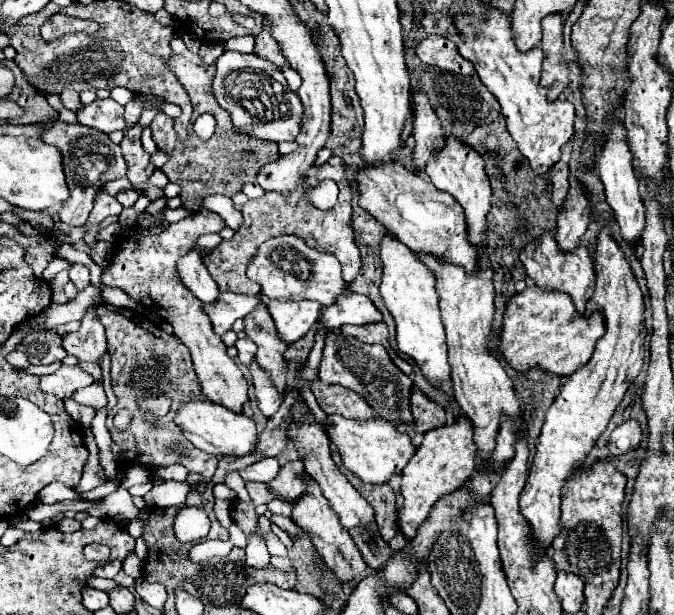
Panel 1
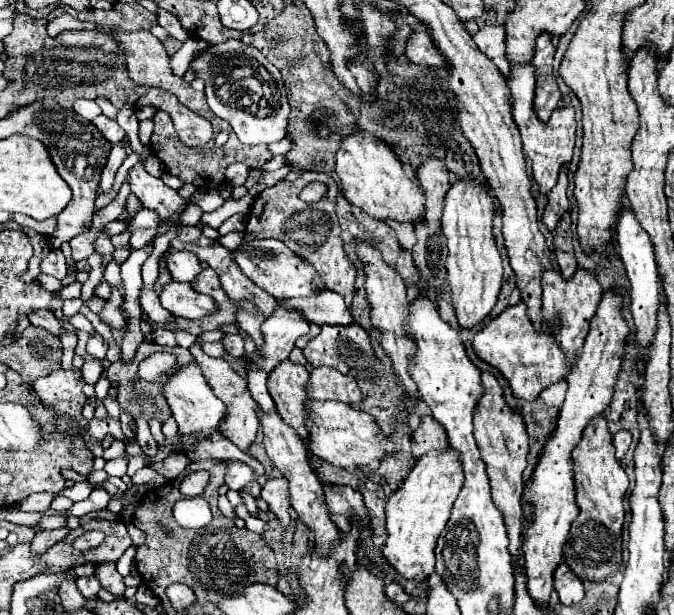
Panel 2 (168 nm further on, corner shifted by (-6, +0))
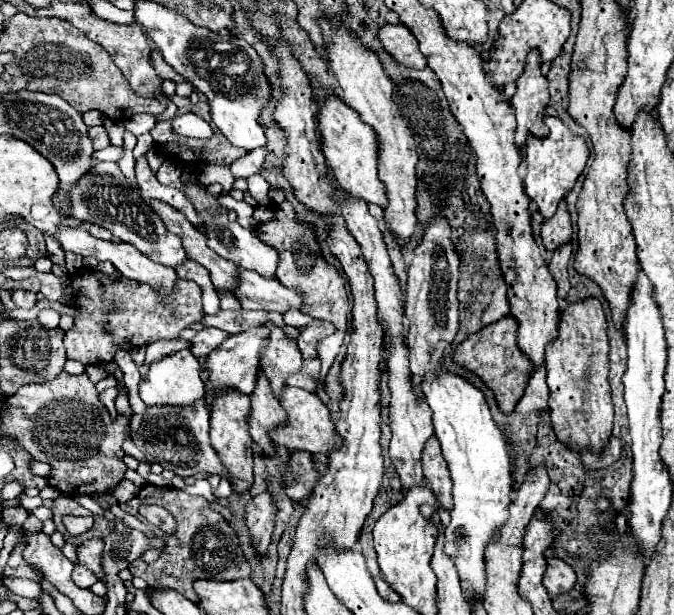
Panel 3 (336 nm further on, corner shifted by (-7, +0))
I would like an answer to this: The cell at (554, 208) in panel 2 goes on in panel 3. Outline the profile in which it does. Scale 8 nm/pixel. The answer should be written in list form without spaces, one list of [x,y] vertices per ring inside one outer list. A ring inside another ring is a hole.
[[[565,201],[559,203],[559,211],[551,219],[543,221],[541,241],[547,251],[555,251],[559,245],[571,241],[571,219],[565,209]]]

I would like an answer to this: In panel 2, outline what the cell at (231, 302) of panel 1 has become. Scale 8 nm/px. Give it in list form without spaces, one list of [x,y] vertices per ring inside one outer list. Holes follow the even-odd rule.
[[[172,281],[168,287],[164,287],[160,303],[172,315],[184,319],[200,319],[204,315],[218,311],[218,305],[212,297],[202,295],[194,291],[190,283],[180,283],[180,281]]]

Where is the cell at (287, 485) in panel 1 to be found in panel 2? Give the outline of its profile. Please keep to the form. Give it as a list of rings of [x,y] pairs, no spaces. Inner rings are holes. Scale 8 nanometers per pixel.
[[[272,477],[262,487],[262,499],[270,505],[270,511],[276,513],[284,527],[290,525],[290,495],[288,495],[288,479]]]

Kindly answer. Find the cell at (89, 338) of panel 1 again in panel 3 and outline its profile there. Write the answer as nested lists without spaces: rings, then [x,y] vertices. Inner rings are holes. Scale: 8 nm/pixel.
[[[11,289],[11,299],[17,307],[23,307],[23,309],[31,309],[37,303],[37,295],[23,289]]]

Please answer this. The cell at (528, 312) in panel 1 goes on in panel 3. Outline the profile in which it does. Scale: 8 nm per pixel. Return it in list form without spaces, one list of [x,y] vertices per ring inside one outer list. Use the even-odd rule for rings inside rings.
[[[507,315],[483,327],[481,331],[469,335],[463,343],[459,343],[459,347],[453,353],[453,361],[457,365],[475,373],[495,393],[495,401],[499,409],[507,415],[513,413],[531,377],[531,363],[527,363],[527,359],[519,355],[519,347],[515,347],[515,331],[517,331],[517,323],[515,319],[511,319],[511,315]]]

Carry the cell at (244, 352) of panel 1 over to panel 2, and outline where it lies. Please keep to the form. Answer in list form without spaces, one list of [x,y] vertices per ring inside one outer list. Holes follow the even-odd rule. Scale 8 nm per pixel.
[[[226,335],[222,339],[222,343],[224,343],[224,347],[226,347],[226,351],[230,355],[234,355],[234,357],[242,357],[244,355],[244,339],[240,335]]]

